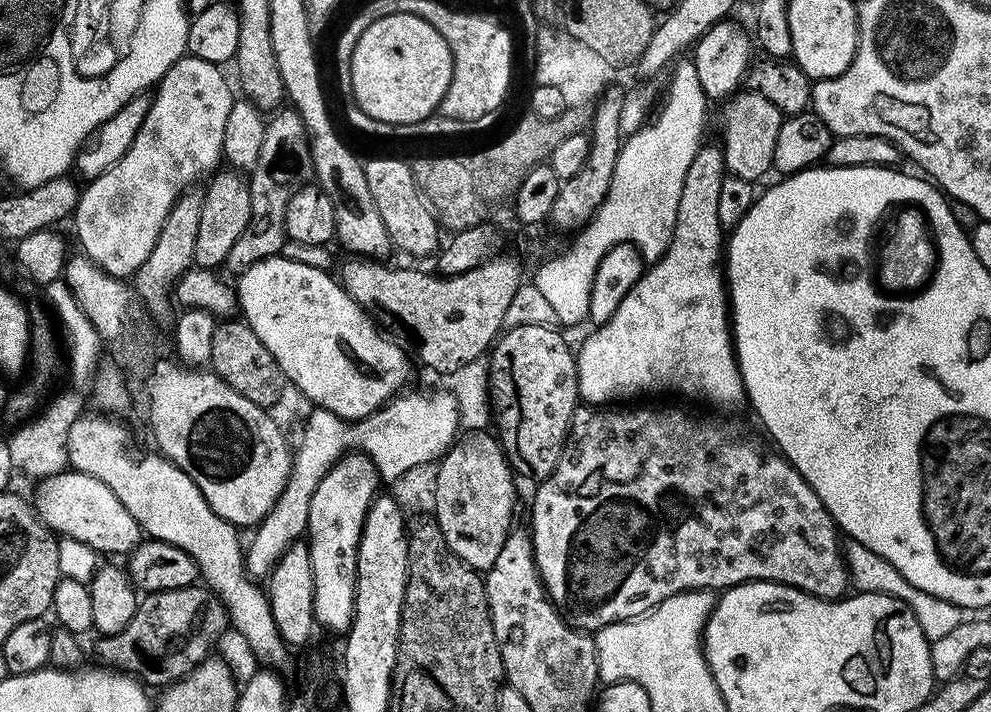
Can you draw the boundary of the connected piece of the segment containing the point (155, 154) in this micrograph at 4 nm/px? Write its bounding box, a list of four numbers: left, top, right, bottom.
[74,56,234,277]

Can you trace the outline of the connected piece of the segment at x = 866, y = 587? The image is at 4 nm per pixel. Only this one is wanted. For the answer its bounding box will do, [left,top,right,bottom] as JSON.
[844,540,964,642]

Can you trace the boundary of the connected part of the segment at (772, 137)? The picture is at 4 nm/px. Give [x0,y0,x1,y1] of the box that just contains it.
[724,90,782,180]

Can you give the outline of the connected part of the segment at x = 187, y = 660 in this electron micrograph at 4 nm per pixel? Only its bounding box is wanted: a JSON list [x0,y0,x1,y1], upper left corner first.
[96,583,230,686]

